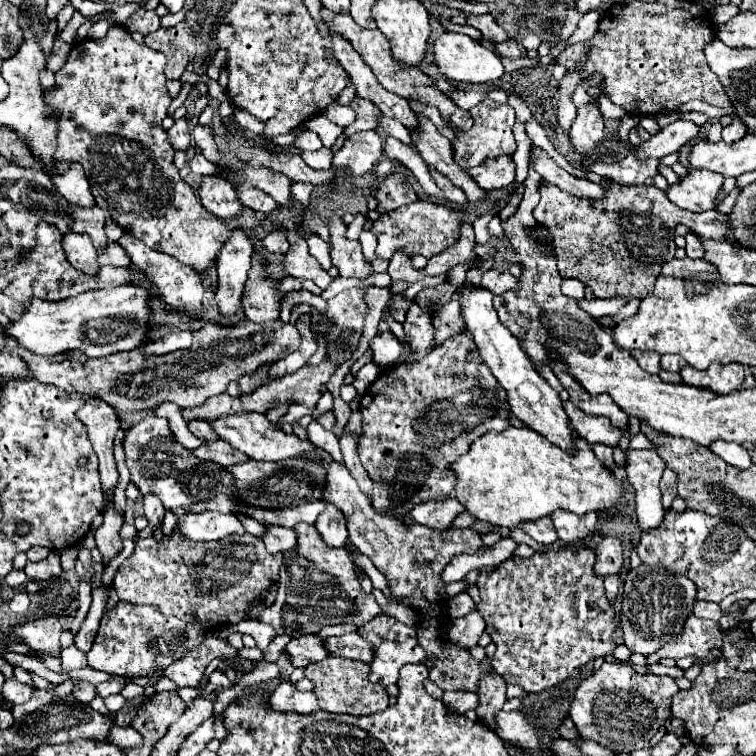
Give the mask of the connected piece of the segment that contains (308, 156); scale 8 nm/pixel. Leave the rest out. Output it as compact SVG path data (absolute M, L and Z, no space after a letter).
M322 147L315 151L304 151L301 157L309 167L315 170L327 170L332 166L331 148Z

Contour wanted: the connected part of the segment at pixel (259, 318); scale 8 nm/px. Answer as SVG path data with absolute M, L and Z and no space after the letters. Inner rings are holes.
M253 254L253 268L249 272L249 280L243 292L243 306L245 316L249 316L249 320L257 324L279 318L279 300L281 300L281 294L273 288L273 282L263 280L261 276L263 276L261 256Z

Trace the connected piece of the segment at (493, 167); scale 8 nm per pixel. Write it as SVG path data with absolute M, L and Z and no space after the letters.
M511 156L489 158L483 164L467 170L481 188L485 190L499 190L511 186L515 180L515 162Z

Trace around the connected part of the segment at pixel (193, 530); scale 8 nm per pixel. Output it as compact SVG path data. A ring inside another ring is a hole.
M201 512L181 516L177 522L177 530L195 542L211 542L221 540L229 534L243 534L245 528L237 516L227 516L219 512Z

